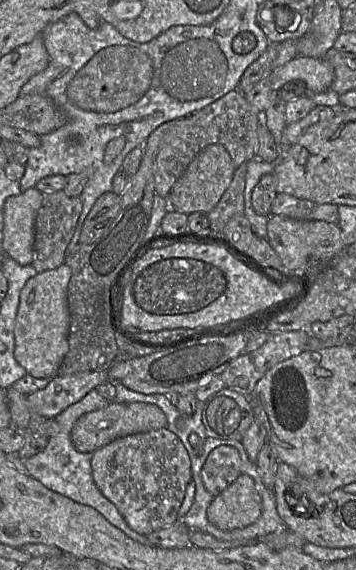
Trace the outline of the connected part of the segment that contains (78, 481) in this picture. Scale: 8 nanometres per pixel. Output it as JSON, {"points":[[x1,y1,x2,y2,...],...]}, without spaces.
{"points":[[96,389,91,390,80,401,70,405,54,418,59,426,59,432,49,438,47,446,41,452,26,459,23,463,29,474,46,488,64,495,77,503,96,509,112,525,120,529,131,539,144,545,152,545,145,535,141,535,130,528,117,507,103,495,95,484,91,468,92,454,77,451,71,441,71,429,78,418,85,413,102,409,109,403]]}

